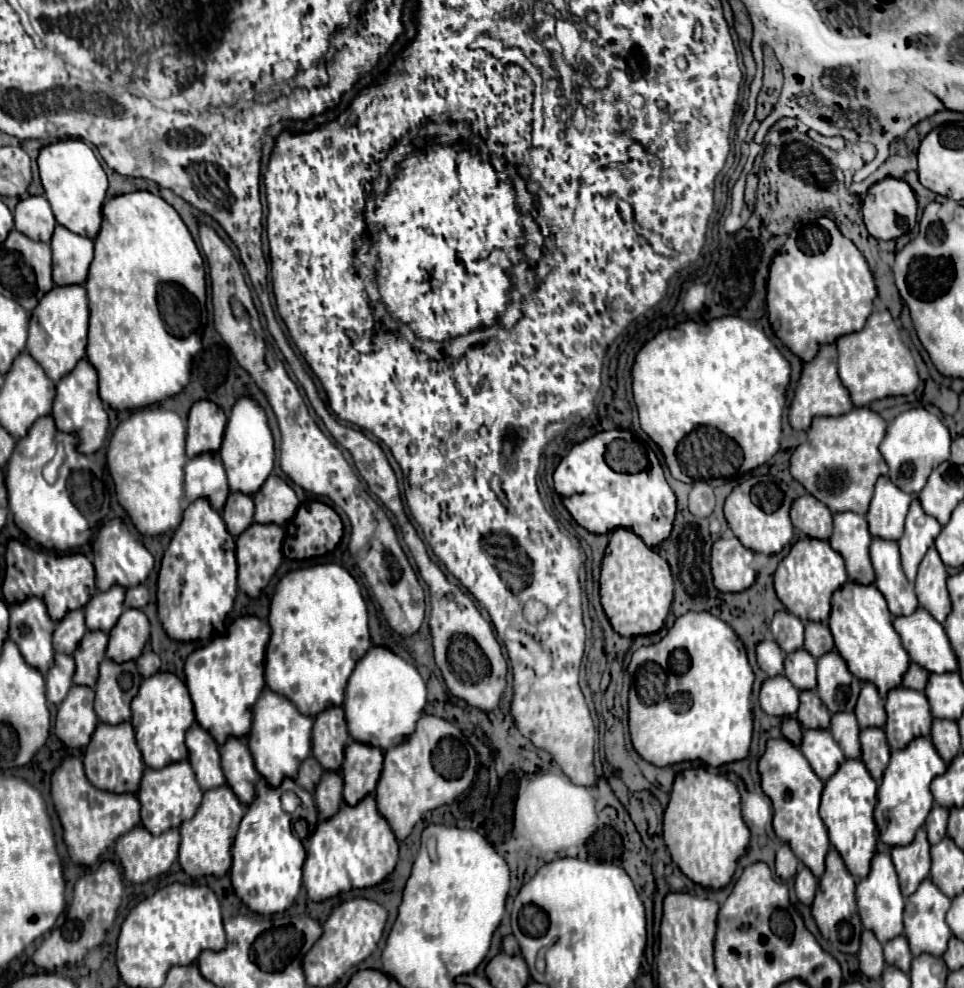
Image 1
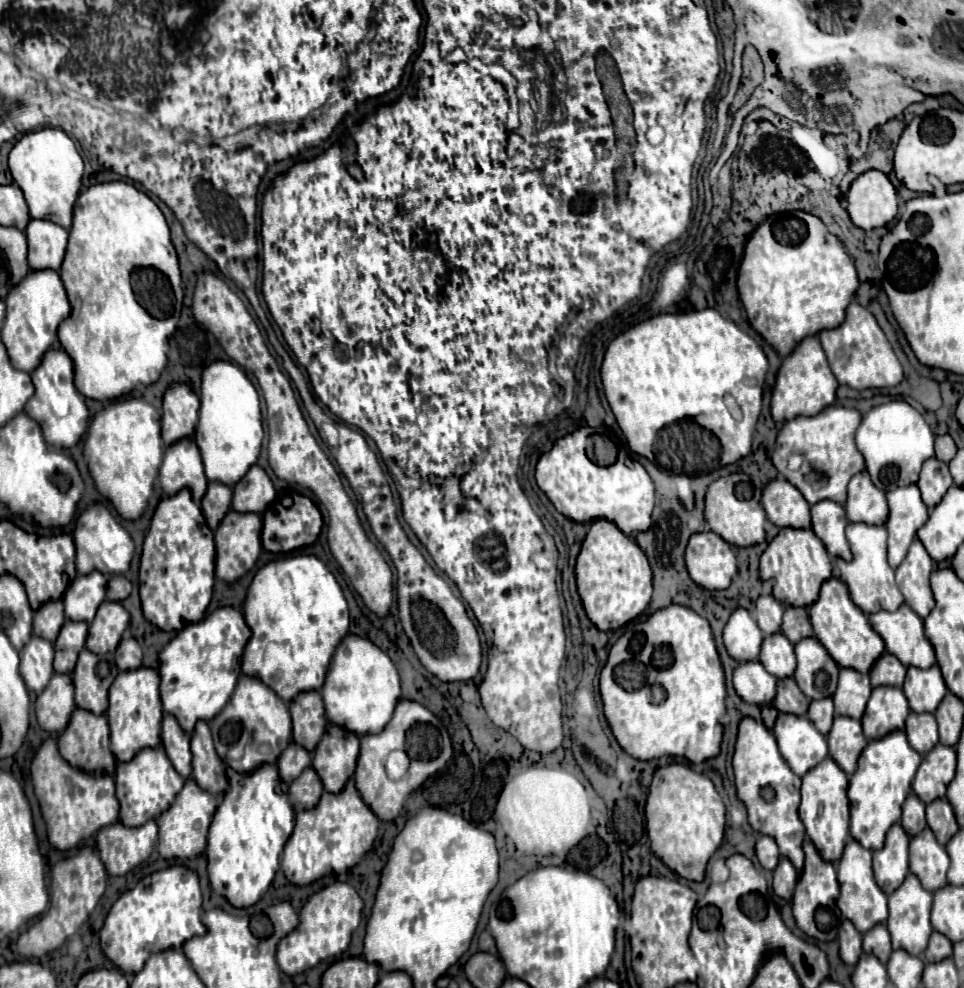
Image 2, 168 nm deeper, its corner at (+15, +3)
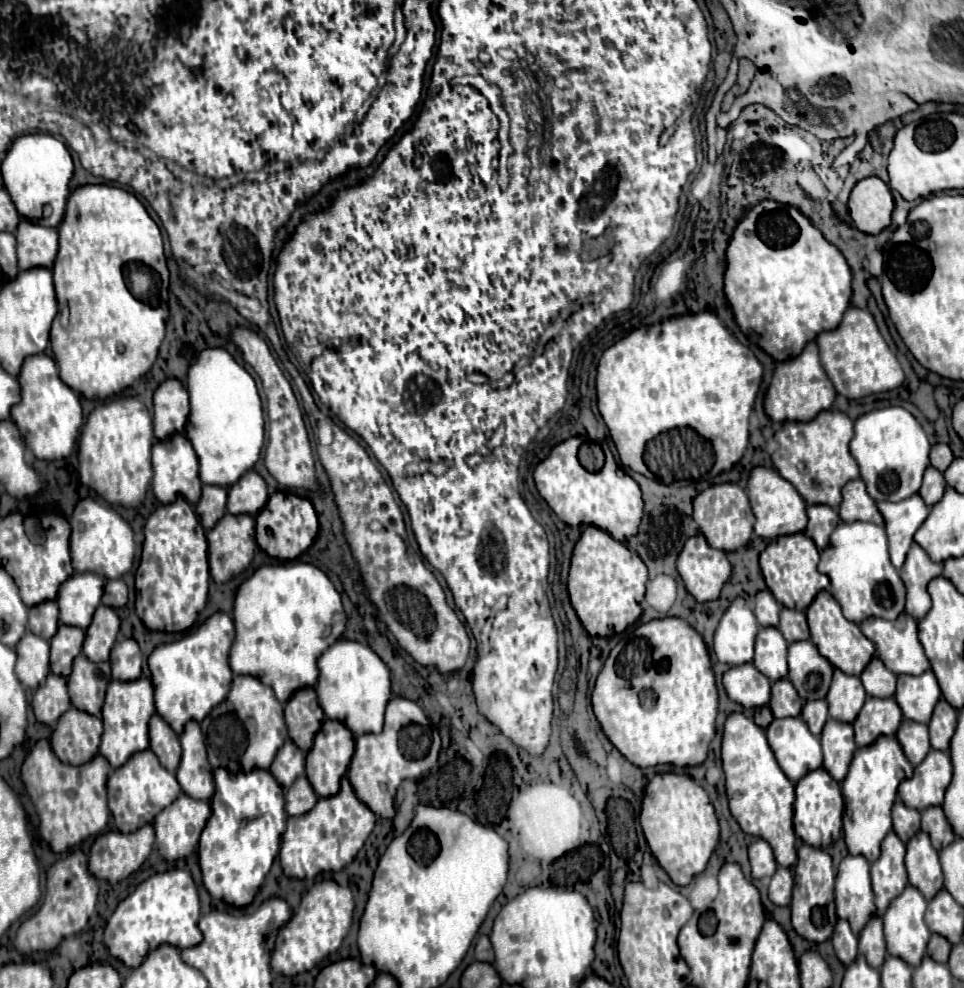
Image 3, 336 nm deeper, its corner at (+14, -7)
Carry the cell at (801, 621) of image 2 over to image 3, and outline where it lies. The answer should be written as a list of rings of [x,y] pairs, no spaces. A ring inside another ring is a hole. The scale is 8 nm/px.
[[[783,608],[777,628],[787,642],[809,640],[809,628],[807,628],[807,620],[805,620],[805,612],[801,612],[801,610]]]

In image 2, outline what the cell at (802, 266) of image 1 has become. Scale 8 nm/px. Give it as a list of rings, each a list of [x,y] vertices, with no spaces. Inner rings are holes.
[[[788,212],[766,218],[752,232],[738,274],[738,290],[750,326],[784,358],[804,336],[844,322],[844,312],[858,290],[858,274],[844,246],[816,216]]]

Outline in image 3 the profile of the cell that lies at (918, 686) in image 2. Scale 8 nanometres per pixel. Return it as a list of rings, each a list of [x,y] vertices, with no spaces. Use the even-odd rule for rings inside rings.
[[[925,670],[919,676],[901,674],[897,676],[897,690],[893,698],[901,706],[905,718],[927,724],[931,720],[935,704],[941,698],[941,690],[931,670]]]

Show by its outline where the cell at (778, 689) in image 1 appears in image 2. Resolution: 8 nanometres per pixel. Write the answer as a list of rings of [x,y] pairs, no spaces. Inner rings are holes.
[[[746,662],[734,670],[734,688],[748,704],[772,704],[776,698],[776,682],[776,676],[766,672],[760,662]]]

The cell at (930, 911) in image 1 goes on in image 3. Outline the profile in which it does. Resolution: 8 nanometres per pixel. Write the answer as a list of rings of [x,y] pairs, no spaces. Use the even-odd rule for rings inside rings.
[[[907,886],[887,908],[887,912],[883,914],[883,922],[885,922],[885,942],[887,942],[887,952],[891,956],[897,956],[901,960],[905,960],[909,966],[919,966],[921,964],[921,958],[927,950],[927,942],[931,938],[931,932],[923,920],[925,916],[925,908],[927,908],[927,902],[923,898],[923,894],[913,888],[913,886]]]

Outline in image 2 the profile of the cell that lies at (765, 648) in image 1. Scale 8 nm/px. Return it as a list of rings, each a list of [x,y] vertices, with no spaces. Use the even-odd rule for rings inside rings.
[[[744,608],[734,610],[724,628],[724,644],[728,654],[740,664],[748,660],[758,660],[762,640],[764,634],[760,632],[750,612]]]

